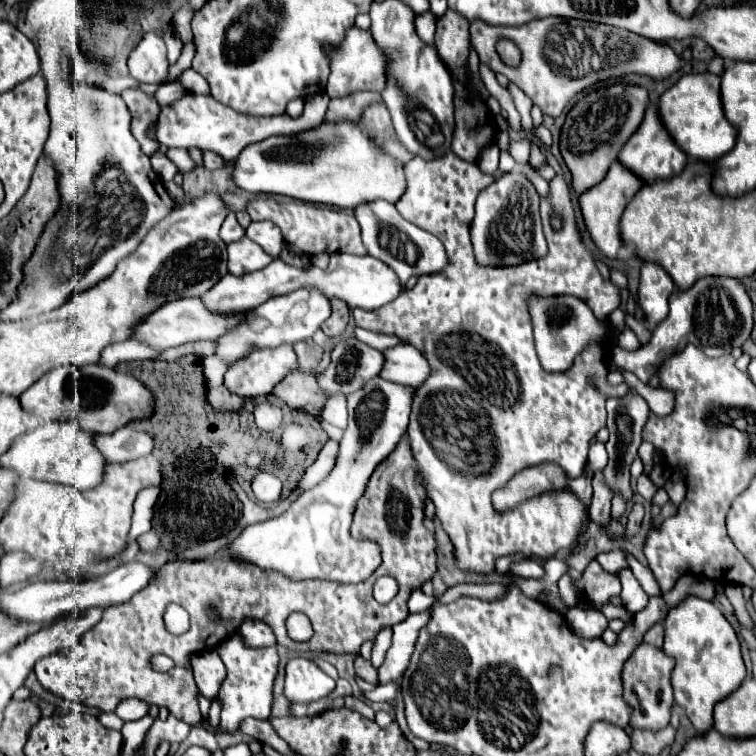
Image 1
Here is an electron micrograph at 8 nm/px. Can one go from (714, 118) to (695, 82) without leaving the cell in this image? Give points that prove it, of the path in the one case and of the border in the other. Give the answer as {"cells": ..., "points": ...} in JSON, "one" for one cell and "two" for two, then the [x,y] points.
{"cells":"one","points":[[715,114]]}

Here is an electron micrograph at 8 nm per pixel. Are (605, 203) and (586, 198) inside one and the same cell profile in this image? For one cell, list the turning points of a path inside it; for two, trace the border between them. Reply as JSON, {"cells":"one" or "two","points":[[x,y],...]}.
{"cells":"one","points":[[595,198]]}

